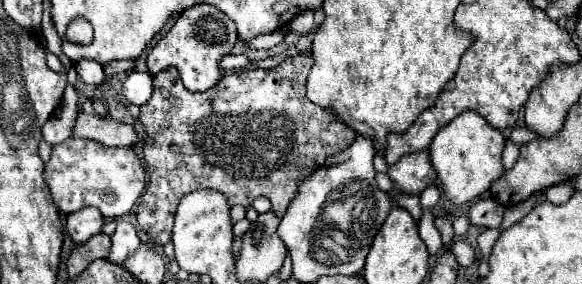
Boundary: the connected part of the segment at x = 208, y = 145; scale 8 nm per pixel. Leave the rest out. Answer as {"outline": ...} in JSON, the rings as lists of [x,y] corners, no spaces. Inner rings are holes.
{"outline":[[[304,52],[294,58],[286,58],[274,70],[224,74],[216,86],[202,94],[194,94],[184,88],[176,68],[166,68],[154,76],[152,98],[142,106],[138,116],[148,136],[144,144],[144,168],[148,174],[148,184],[138,204],[136,220],[156,244],[166,244],[170,240],[176,206],[182,196],[200,188],[218,190],[228,198],[230,206],[244,208],[250,208],[254,198],[266,196],[272,202],[272,210],[282,218],[288,204],[292,202],[292,196],[296,196],[300,178],[322,166],[328,156],[346,150],[354,142],[354,130],[306,98],[306,78],[312,64],[312,52]]]}

